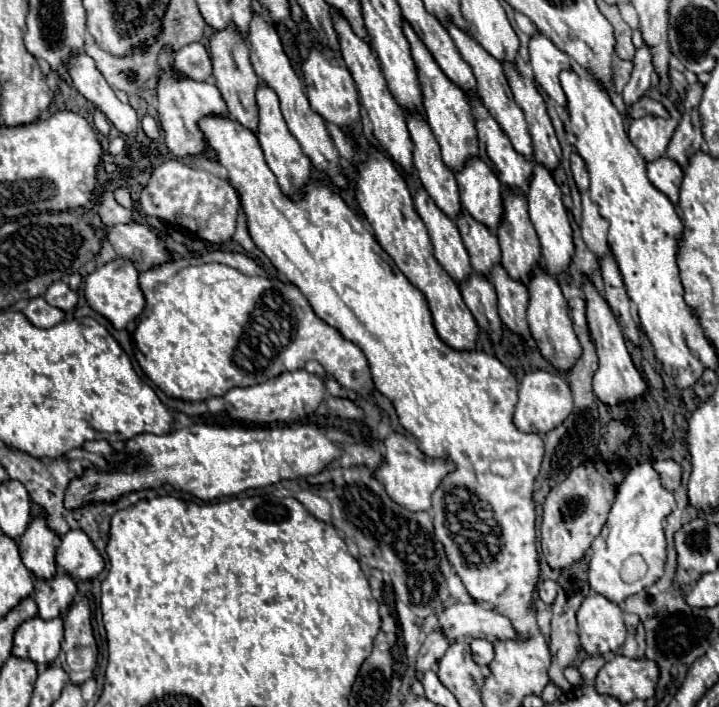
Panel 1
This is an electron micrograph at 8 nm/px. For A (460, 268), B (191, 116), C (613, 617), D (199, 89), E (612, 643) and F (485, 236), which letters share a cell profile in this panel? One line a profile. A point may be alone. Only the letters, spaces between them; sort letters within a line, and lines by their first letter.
A
B D
C E
F

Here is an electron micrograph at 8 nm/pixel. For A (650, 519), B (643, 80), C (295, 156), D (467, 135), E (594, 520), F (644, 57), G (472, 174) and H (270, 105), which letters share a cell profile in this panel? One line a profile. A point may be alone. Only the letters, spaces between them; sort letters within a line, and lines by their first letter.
A
B F
C H
D
E
G

